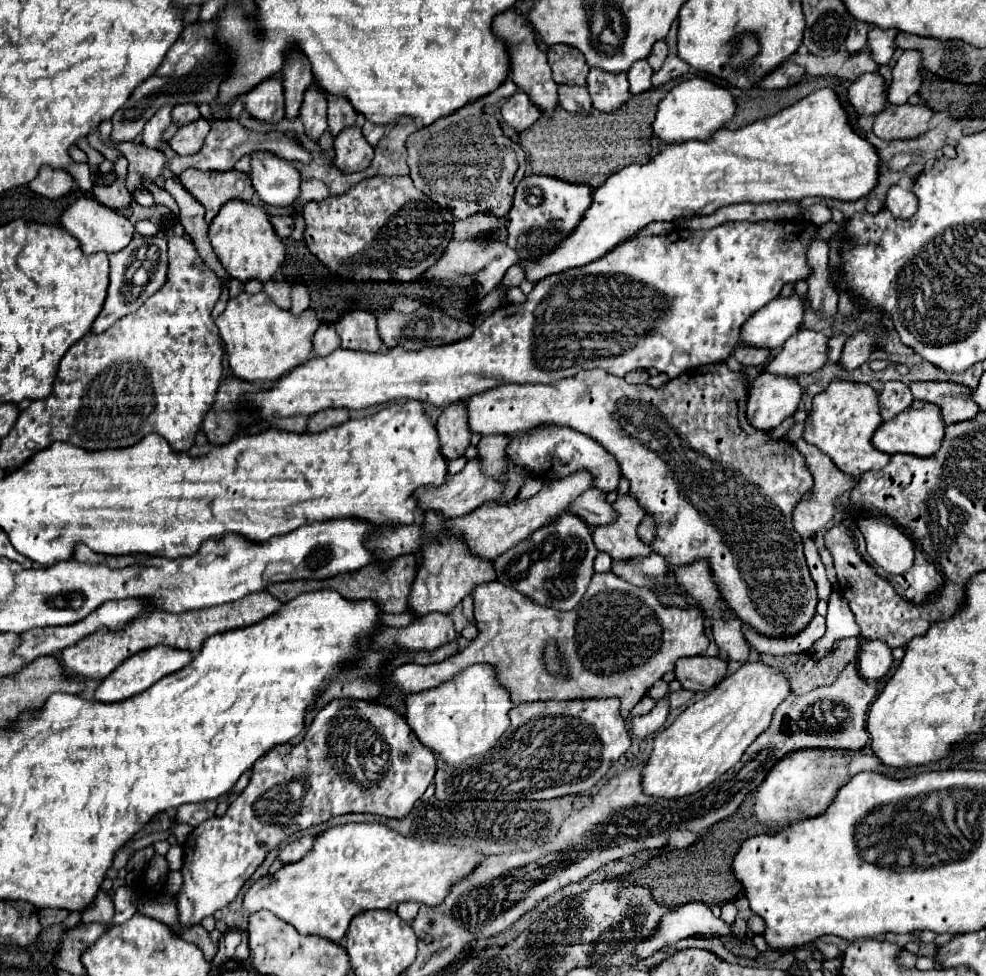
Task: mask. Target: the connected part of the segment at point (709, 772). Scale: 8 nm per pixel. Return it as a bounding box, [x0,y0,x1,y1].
[642,662,790,800]

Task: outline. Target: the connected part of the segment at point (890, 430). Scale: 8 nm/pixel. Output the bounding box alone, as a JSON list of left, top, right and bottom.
[872,400,946,458]

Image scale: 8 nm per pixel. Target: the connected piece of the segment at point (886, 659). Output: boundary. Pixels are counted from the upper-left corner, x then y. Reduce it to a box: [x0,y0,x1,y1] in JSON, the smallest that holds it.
[858,640,892,680]

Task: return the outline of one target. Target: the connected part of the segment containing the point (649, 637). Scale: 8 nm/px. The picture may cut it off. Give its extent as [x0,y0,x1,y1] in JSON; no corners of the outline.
[392,572,708,718]

